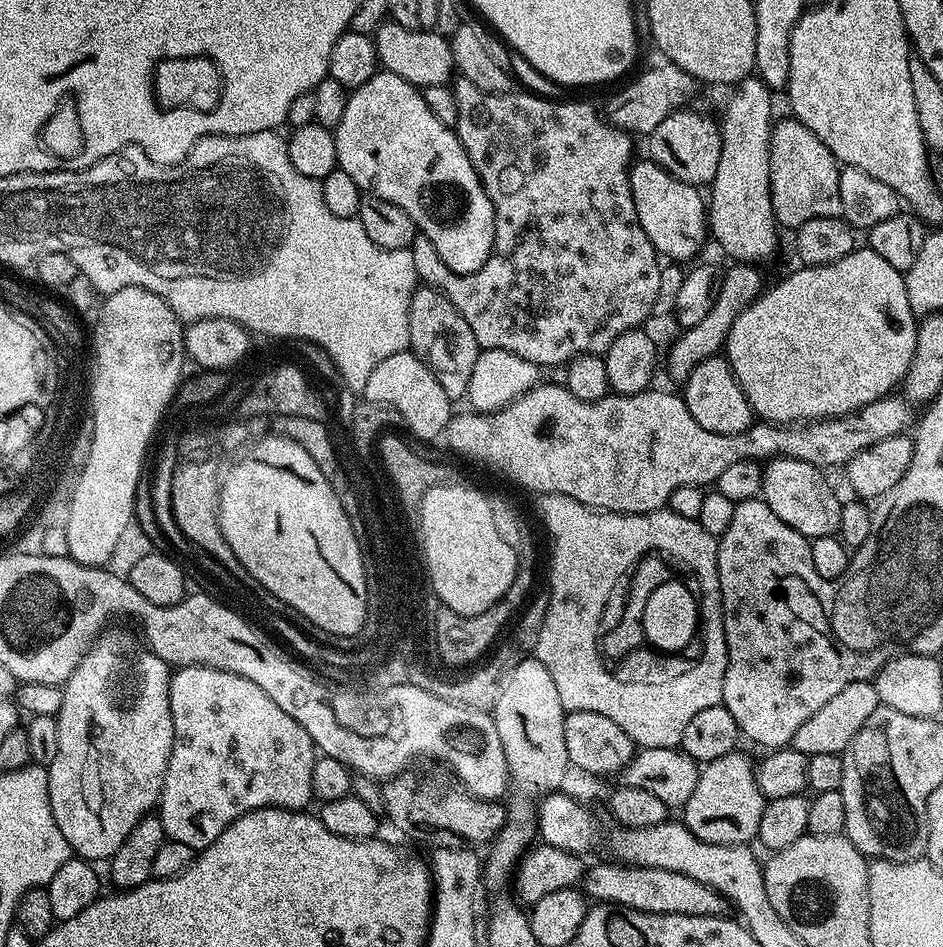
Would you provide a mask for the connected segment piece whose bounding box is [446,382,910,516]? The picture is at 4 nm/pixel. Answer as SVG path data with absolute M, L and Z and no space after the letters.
M537 383L535 387L529 388L528 391L521 393L515 400L511 400L494 412L480 412L475 410L467 410L461 414L453 415L448 421L446 429L446 437L448 436L448 444L456 452L461 452L464 456L469 456L472 460L481 460L484 464L489 464L492 468L497 468L504 476L509 476L516 484L521 484L524 488L529 488L532 492L540 492L539 494L559 494L569 496L571 500L577 500L578 503L586 505L587 508L594 508L601 512L619 512L630 516L643 516L645 512L659 512L667 505L670 494L674 494L674 490L678 490L678 486L686 486L694 484L697 486L711 485L722 474L722 470L726 470L726 466L734 466L734 462L739 460L755 460L757 462L767 461L769 458L779 458L781 456L789 456L795 460L802 462L810 462L817 468L824 470L826 466L845 465L853 457L862 450L869 448L870 445L884 441L888 437L903 433L910 422L909 401L902 396L880 397L866 406L856 409L855 412L849 412L844 416L817 418L811 422L793 422L791 424L774 424L771 422L756 422L748 429L747 433L742 436L719 436L710 430L702 430L702 426L698 426L698 422L694 422L694 418L690 414L690 410L684 405L683 399L679 395L676 396L672 392L652 392L653 390L645 390L634 393L632 395L607 394L600 400L591 402L580 400L574 393L570 392L567 387L559 388L556 384Z

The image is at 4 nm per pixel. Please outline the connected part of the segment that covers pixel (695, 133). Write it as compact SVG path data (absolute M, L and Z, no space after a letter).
M692 110L672 112L664 121L659 122L656 129L646 136L648 142L647 155L650 159L682 183L693 186L711 185L718 170L720 157L721 129L712 120L699 116Z

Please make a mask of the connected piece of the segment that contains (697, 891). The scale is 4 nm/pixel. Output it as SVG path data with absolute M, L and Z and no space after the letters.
M611 862L612 864L596 864L587 869L586 875L582 881L582 888L585 893L593 901L603 902L606 904L614 904L621 908L633 908L634 910L638 910L639 912L653 912L654 914L682 914L683 916L719 916L725 910L724 907L729 907L729 900L722 893L716 891L716 889L710 887L708 884L703 884L702 882L698 882L694 878L690 878L686 874L682 874L681 872L675 872L674 870L662 870L661 868L638 868L635 866L629 866L623 862Z

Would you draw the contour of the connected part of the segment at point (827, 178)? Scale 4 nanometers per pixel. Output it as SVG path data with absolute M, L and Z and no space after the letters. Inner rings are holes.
M787 119L775 121L770 141L772 209L777 225L795 230L814 218L841 217L839 161L801 120Z

